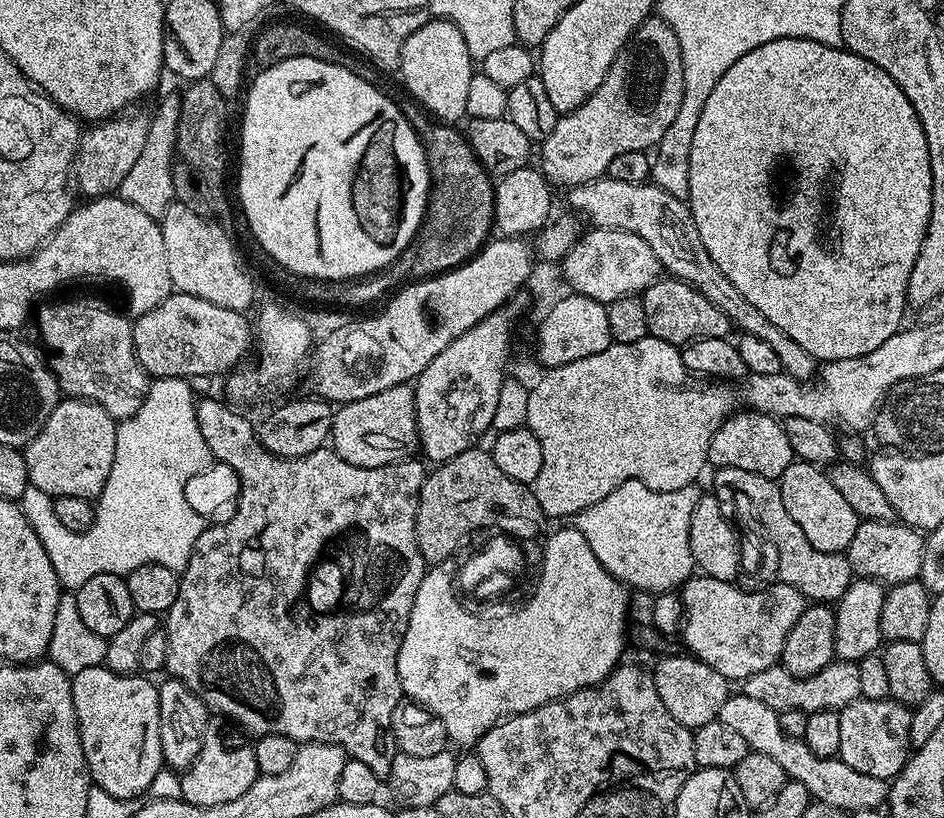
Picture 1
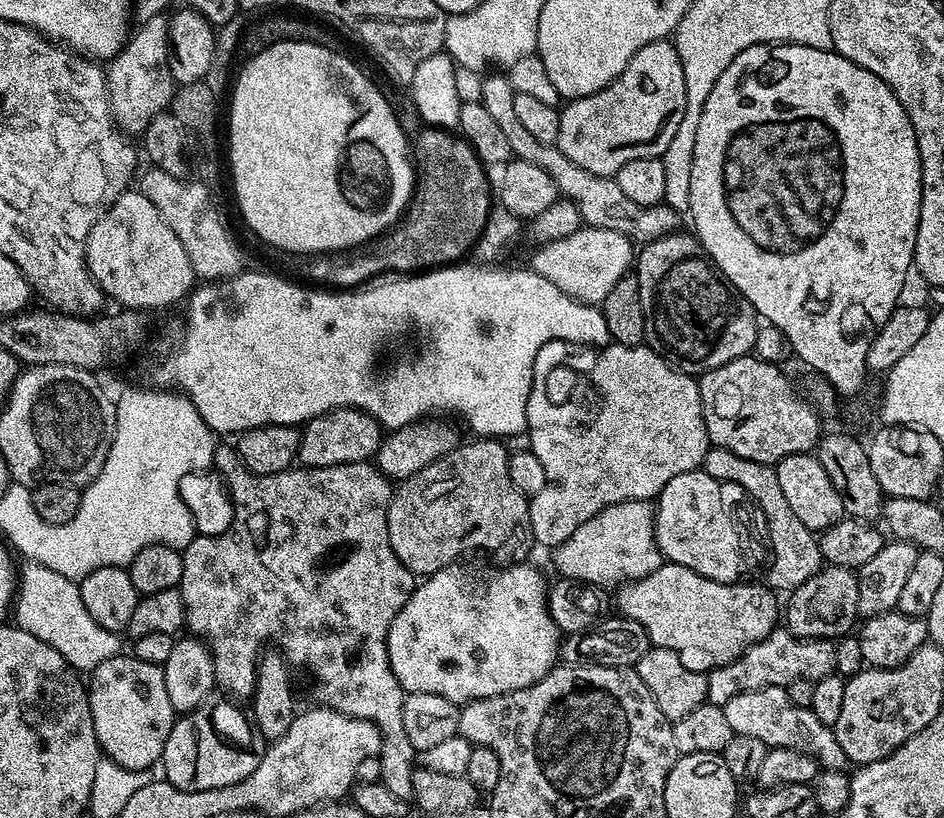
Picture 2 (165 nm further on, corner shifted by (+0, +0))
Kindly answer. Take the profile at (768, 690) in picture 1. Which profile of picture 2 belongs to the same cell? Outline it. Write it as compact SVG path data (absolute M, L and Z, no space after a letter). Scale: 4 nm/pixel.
M787 630L771 632L766 639L746 649L734 662L724 664L720 668L713 668L707 673L708 697L707 703L723 705L734 698L734 694L742 694L750 690L762 690L763 688L787 688L790 682L795 680L818 681L836 672L836 646L831 640L802 640L799 636L793 636Z

